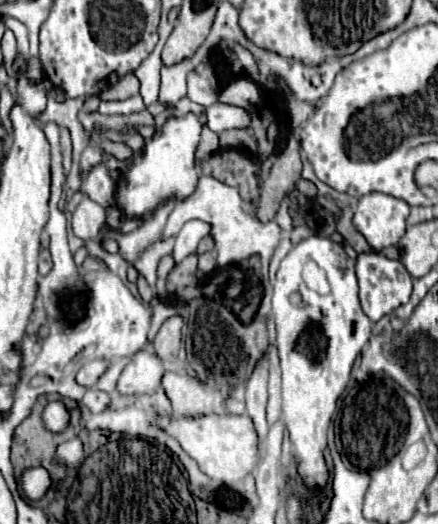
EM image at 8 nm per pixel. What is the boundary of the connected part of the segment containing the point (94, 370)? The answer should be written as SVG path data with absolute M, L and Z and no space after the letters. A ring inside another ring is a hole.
M92 360L92 362L84 364L84 366L78 370L78 374L76 374L76 382L78 382L80 386L86 386L86 388L96 386L100 374L106 372L106 366L108 366L108 364L106 364L104 360Z

